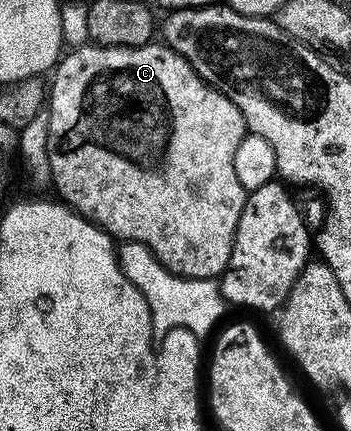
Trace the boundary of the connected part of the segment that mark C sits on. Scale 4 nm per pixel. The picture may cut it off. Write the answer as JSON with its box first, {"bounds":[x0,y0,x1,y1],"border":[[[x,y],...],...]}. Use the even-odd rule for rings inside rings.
{"bounds":[47,42,247,280],"border":[[[150,42],[138,48],[102,48],[100,44],[90,43],[88,46],[66,51],[64,55],[60,57],[56,67],[52,69],[51,77],[52,76],[53,82],[51,78],[51,83],[47,88],[47,109],[50,114],[50,133],[47,134],[47,154],[50,158],[51,184],[52,187],[57,187],[58,194],[56,193],[56,195],[60,197],[64,203],[68,204],[73,211],[78,212],[80,216],[84,216],[85,219],[92,222],[92,224],[96,224],[97,227],[102,228],[104,232],[108,232],[110,236],[116,238],[118,241],[134,240],[135,242],[143,242],[143,246],[147,246],[153,251],[154,258],[169,272],[175,273],[176,276],[186,276],[187,278],[195,278],[196,280],[212,280],[220,277],[221,273],[225,271],[226,266],[229,265],[235,230],[239,226],[239,218],[243,214],[243,206],[245,205],[247,195],[246,188],[242,186],[238,176],[235,175],[235,150],[239,150],[239,142],[247,134],[245,119],[241,111],[235,106],[235,102],[231,102],[222,92],[212,88],[205,80],[201,80],[199,74],[195,74],[193,67],[179,54],[175,54],[175,50],[171,50],[168,44],[164,42]]]}

